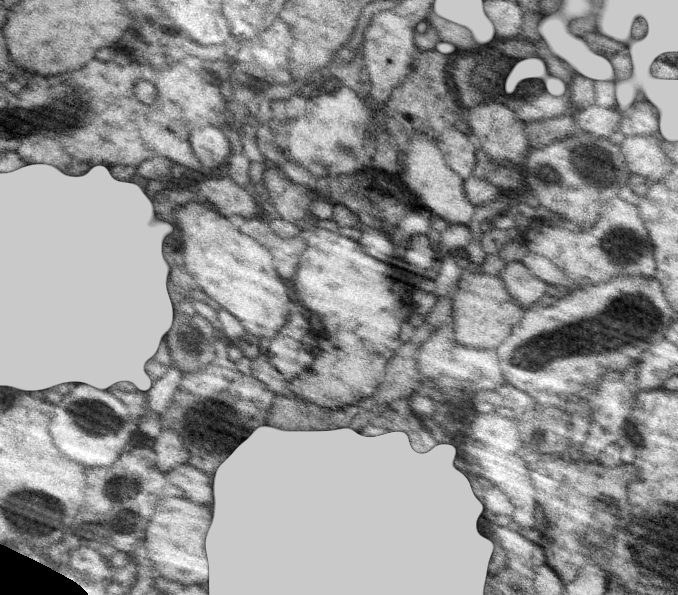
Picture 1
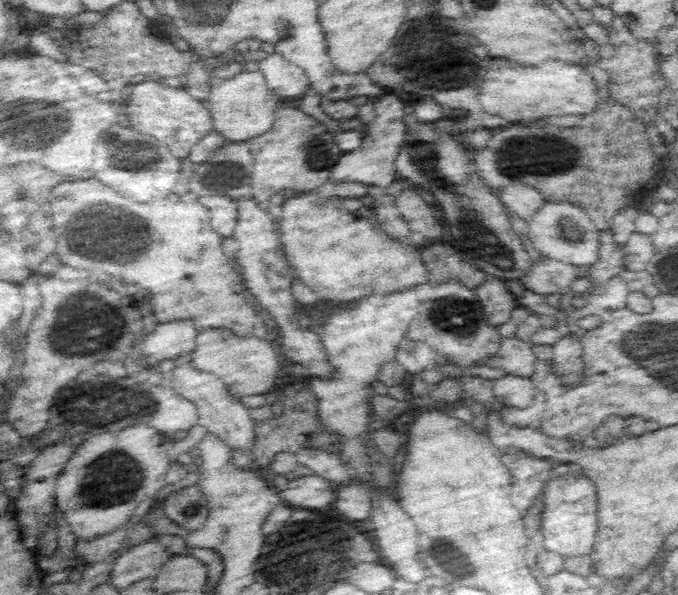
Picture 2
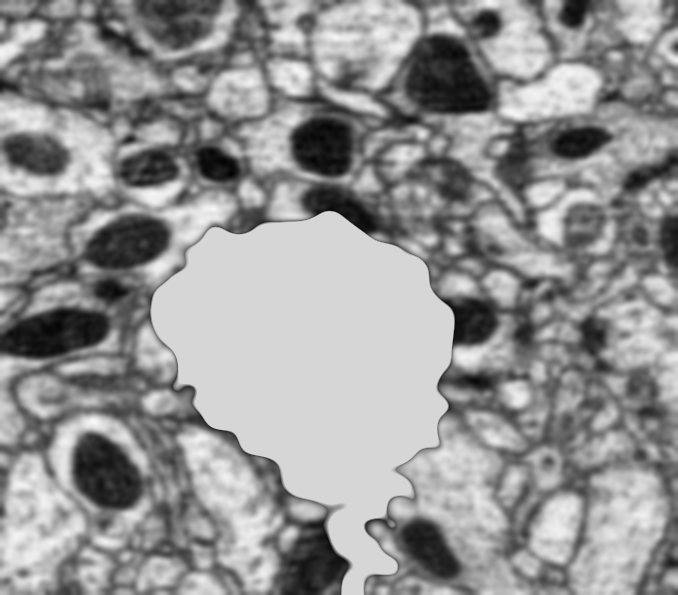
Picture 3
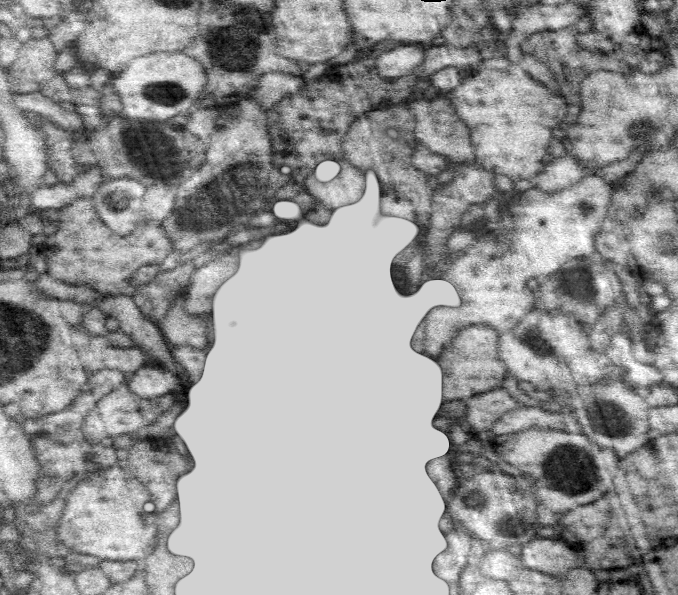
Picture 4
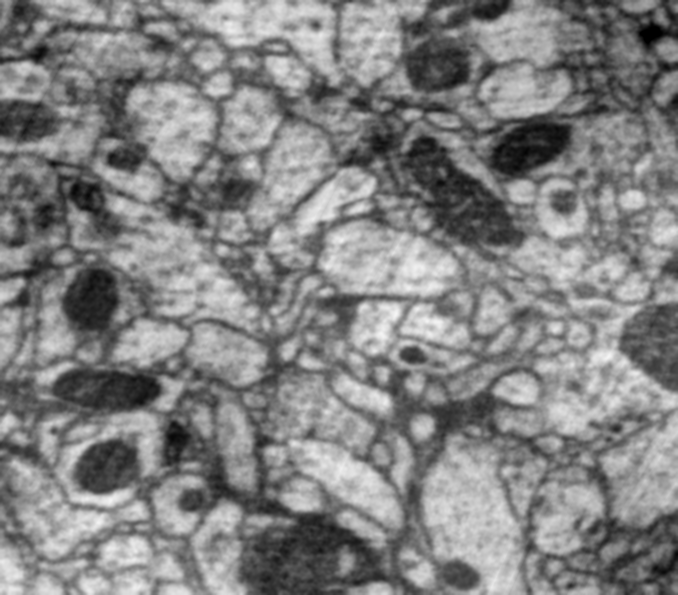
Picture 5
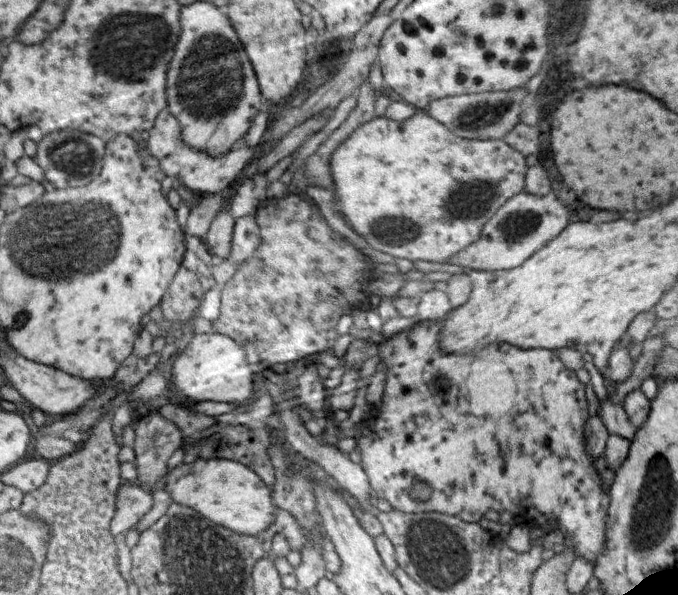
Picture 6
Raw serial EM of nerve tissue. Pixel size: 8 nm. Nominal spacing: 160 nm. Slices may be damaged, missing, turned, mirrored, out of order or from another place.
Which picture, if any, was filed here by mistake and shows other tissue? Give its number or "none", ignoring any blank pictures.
6

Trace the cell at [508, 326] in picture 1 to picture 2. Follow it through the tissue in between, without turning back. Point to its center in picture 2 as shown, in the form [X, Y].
[247, 366]

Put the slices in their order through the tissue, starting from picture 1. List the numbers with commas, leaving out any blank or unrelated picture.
1, 4, 5, 2, 3

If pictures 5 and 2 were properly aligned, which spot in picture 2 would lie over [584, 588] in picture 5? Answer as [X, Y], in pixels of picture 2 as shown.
[590, 589]

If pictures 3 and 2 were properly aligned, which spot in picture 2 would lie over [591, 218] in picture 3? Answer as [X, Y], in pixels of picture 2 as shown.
[581, 243]

